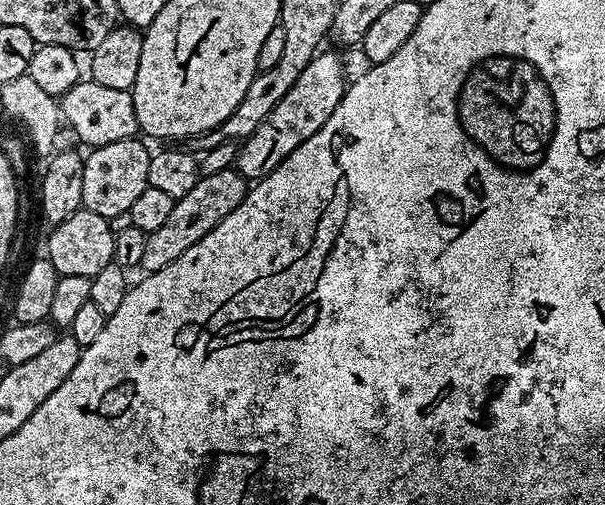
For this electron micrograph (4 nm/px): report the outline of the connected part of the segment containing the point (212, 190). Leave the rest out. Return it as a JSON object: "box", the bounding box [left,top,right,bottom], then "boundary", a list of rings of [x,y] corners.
{"box":[141,168,247,272],"boundary":[[[234,168],[224,172],[215,172],[213,176],[199,177],[192,192],[188,192],[188,196],[175,201],[172,213],[165,224],[156,228],[156,232],[146,235],[141,269],[153,272],[172,264],[172,260],[176,260],[176,256],[184,256],[184,252],[188,252],[188,248],[192,248],[192,244],[204,240],[204,236],[208,236],[208,232],[212,232],[216,228],[216,224],[220,224],[220,220],[224,220],[224,216],[228,216],[228,212],[240,208],[247,189],[247,178]]]}

